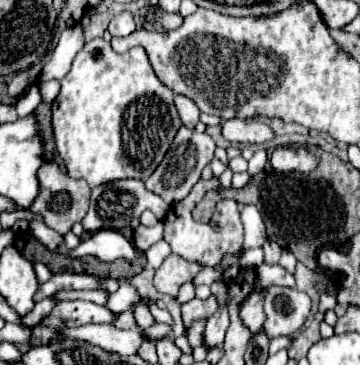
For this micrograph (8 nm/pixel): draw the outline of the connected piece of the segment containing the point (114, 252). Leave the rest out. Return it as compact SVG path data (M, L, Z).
M102 229L96 231L88 241L82 241L74 251L68 251L70 257L84 257L84 255L94 255L100 261L114 261L124 257L126 261L132 261L136 257L134 245L124 239L122 233L114 229Z

